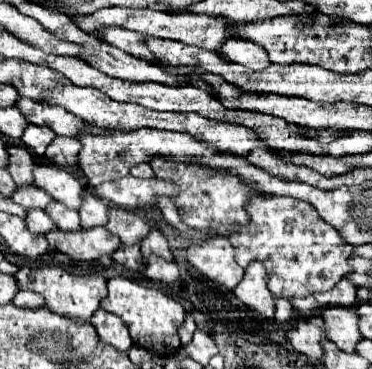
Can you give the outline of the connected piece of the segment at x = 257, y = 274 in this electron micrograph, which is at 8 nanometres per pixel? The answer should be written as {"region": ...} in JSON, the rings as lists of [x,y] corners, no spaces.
{"region":[[[252,261],[244,269],[244,279],[234,287],[234,295],[250,309],[262,313],[264,317],[274,317],[274,299],[268,291],[268,275],[260,261]]]}

